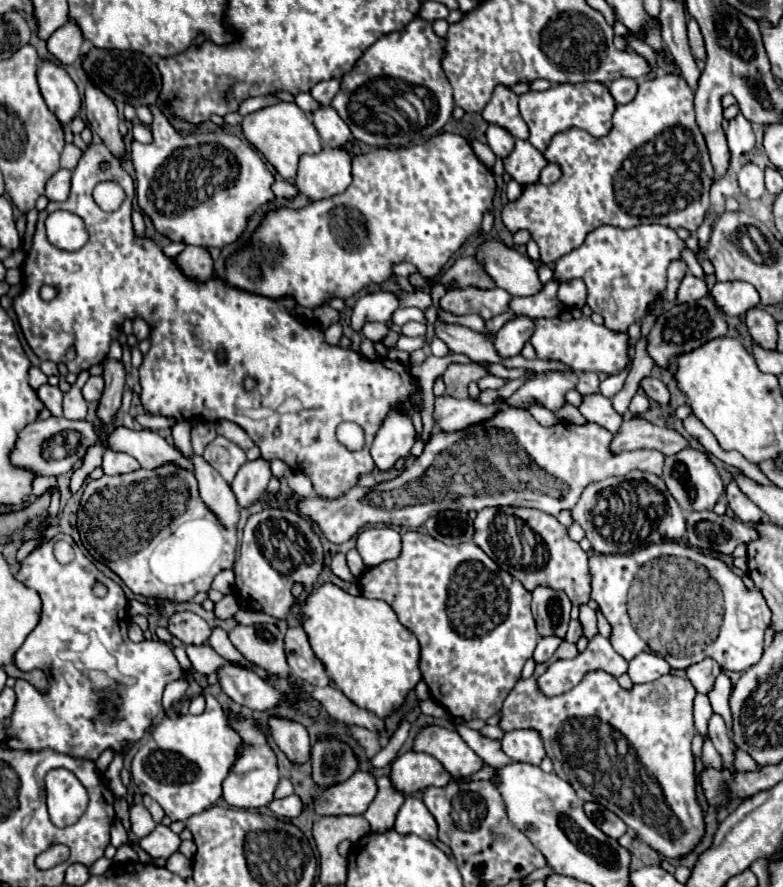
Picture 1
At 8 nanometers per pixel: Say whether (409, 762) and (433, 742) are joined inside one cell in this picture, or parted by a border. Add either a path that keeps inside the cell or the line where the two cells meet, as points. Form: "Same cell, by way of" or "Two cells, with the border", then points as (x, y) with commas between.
Two cells, with the border (412, 750), (416, 753), (428, 753), (428, 755), (435, 757), (454, 779)

